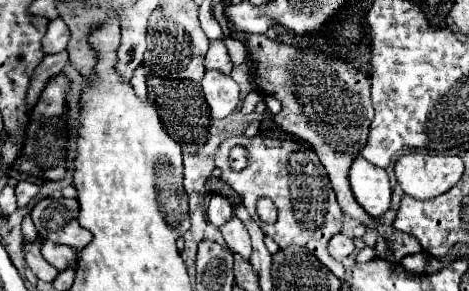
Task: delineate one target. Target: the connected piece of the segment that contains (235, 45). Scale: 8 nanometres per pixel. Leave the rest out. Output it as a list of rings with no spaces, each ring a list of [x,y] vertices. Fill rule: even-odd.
[[[233,37],[225,39],[224,42],[233,64],[239,65],[243,63],[248,57],[248,51],[244,43]]]

